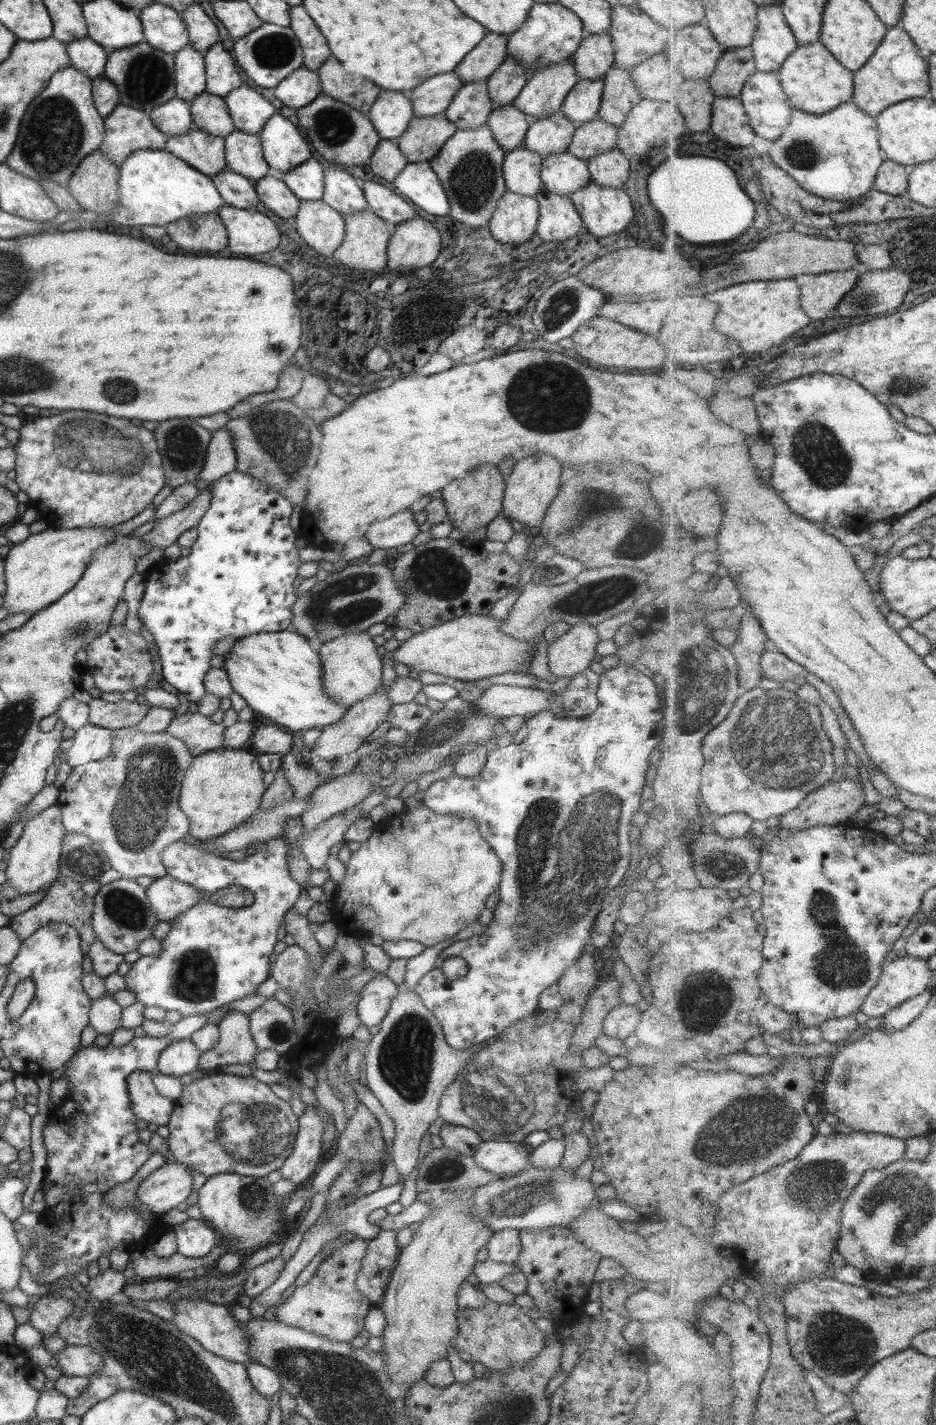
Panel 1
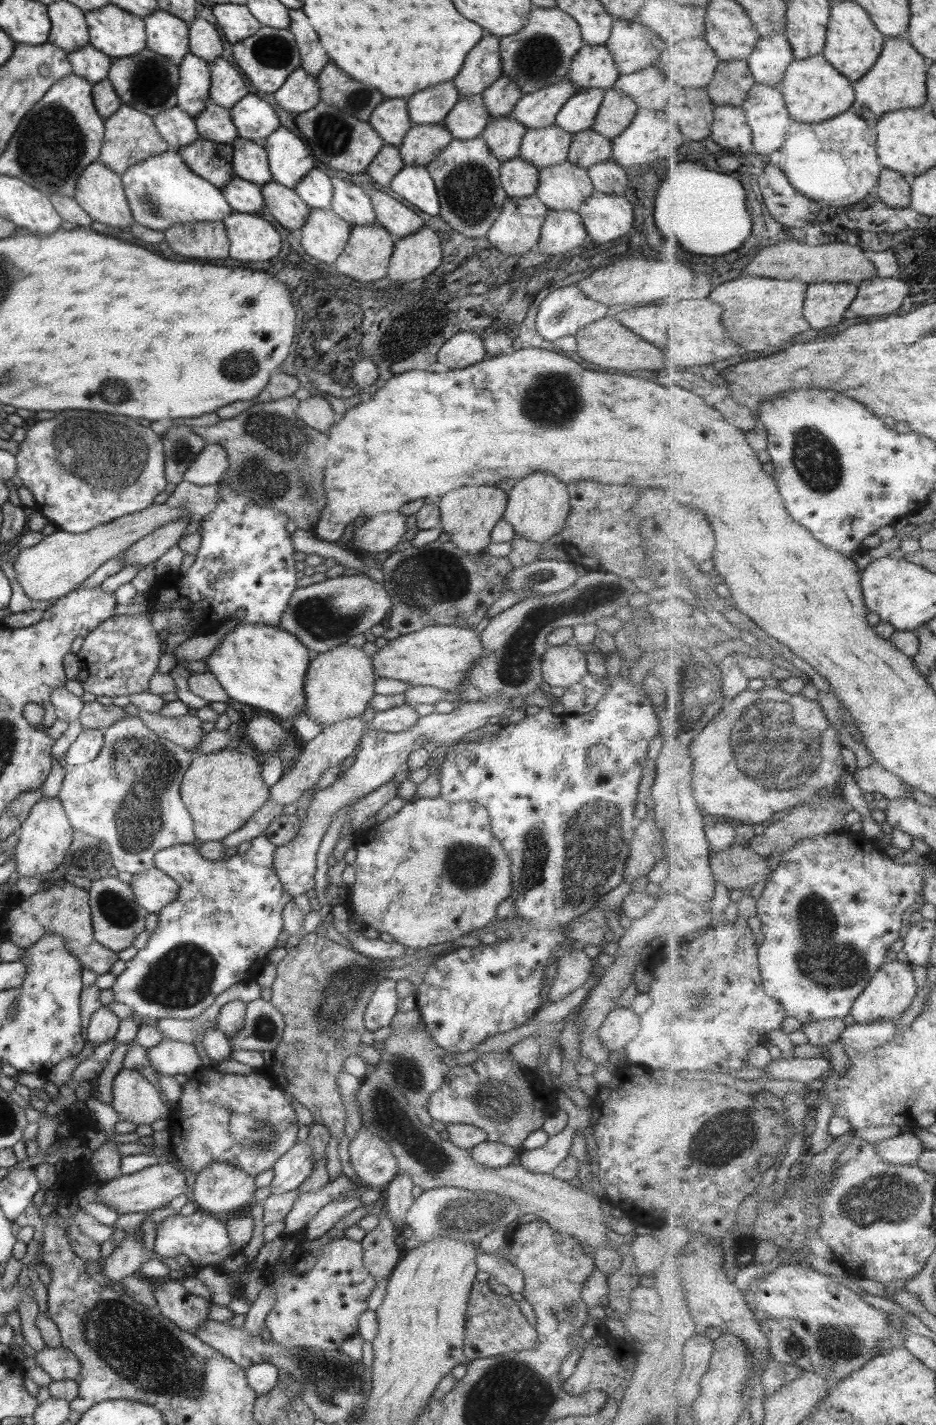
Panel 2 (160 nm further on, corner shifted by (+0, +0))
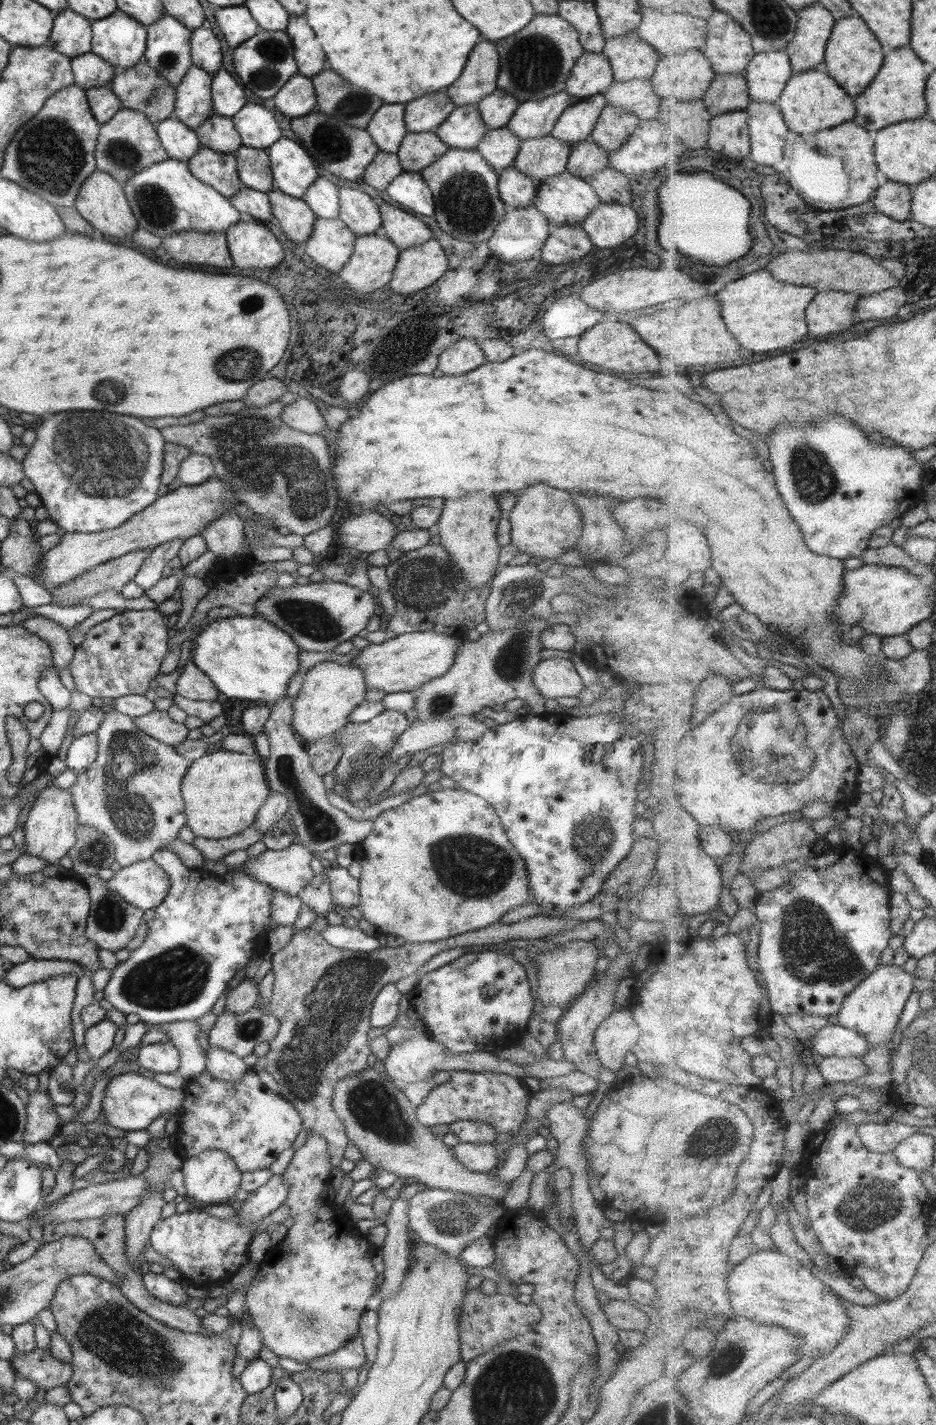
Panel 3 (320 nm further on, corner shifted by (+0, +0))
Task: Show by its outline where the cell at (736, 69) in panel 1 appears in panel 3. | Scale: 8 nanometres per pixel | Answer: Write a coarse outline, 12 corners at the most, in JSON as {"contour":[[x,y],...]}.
{"contour":[[744,72],[717,74],[702,101],[715,117],[747,111]]}

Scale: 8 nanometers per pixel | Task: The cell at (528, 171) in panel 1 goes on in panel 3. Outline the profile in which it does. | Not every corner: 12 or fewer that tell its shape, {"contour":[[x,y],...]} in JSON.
{"contour":[[511,165],[497,175],[501,202],[527,208],[536,183]]}

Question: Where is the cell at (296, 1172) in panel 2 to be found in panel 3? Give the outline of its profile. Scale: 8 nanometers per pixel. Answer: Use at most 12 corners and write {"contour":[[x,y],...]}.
{"contour":[[281,1174],[231,1219],[161,1217],[149,1244],[207,1291],[248,1260],[257,1225],[287,1198]]}

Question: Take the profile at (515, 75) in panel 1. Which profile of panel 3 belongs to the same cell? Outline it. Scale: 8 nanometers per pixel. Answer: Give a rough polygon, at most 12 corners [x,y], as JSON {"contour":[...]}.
{"contour":[[495,88],[475,105],[486,128],[503,128],[519,104]]}

